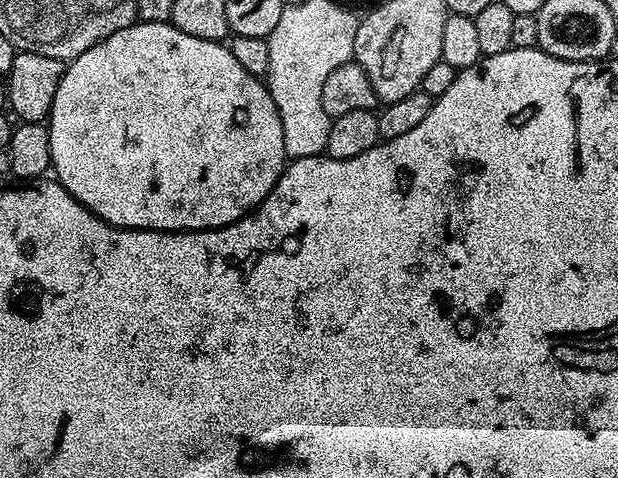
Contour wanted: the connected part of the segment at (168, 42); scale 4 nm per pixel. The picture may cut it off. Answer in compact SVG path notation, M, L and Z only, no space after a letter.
M134 23L110 34L105 40L99 40L90 46L90 50L71 61L58 82L46 123L50 134L51 171L55 179L79 204L115 228L146 228L150 232L204 232L208 228L224 228L257 208L270 194L286 167L282 122L267 87L238 64L231 47L182 34L182 30L173 28L171 23Z

